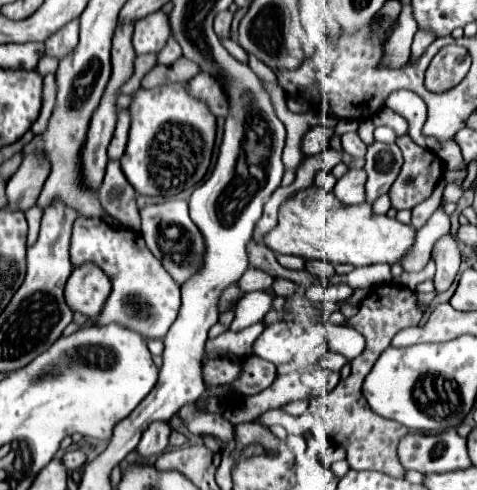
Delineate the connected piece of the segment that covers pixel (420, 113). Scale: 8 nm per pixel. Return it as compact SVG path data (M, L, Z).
M395 91L393 95L389 95L387 99L387 107L397 111L399 115L403 115L407 121L409 121L409 135L411 139L429 149L429 151L439 151L439 141L433 139L433 137L425 137L421 133L421 127L425 123L425 117L427 117L427 111L425 111L425 103L423 99L417 95L417 93L411 93L411 91Z

